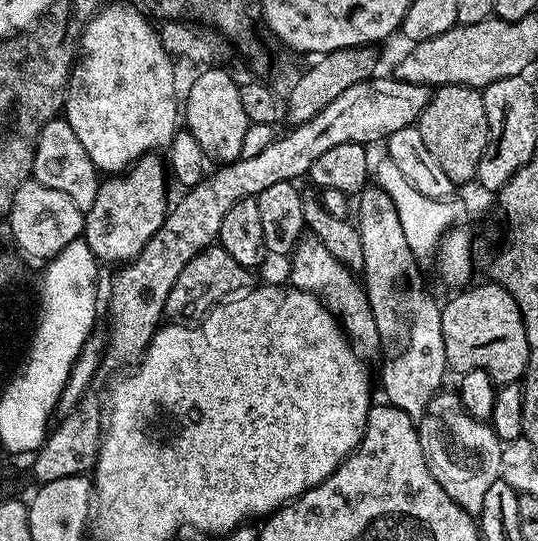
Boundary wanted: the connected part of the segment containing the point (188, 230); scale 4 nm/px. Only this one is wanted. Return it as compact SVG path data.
M375 76L360 84L352 84L352 88L346 89L341 96L336 96L336 100L332 100L332 104L328 104L320 112L316 112L316 116L312 116L312 120L293 127L289 131L291 134L286 134L283 138L282 135L275 137L274 142L268 144L268 148L264 148L264 152L219 165L215 174L213 171L209 176L203 178L200 184L189 187L183 193L186 195L175 206L173 203L169 207L164 224L156 232L156 236L152 236L152 240L148 240L148 244L144 244L144 248L131 262L119 265L115 269L118 271L115 272L114 279L110 282L110 338L108 334L108 345L105 347L100 367L101 373L117 375L119 373L117 370L121 366L133 368L141 362L143 354L150 347L154 333L158 331L160 323L163 321L168 292L176 284L176 276L180 276L180 272L184 272L188 260L195 258L207 246L217 243L220 224L224 224L224 216L227 214L228 208L232 208L232 204L236 204L236 200L255 197L260 192L264 192L264 188L272 188L272 184L297 183L298 178L305 179L310 173L310 166L316 159L324 152L329 152L331 148L336 148L336 144L352 144L353 142L371 144L370 142L378 141L381 143L390 138L392 132L400 132L400 128L415 125L426 105L430 103L431 93L431 87L408 84L393 76L387 76L387 78Z

